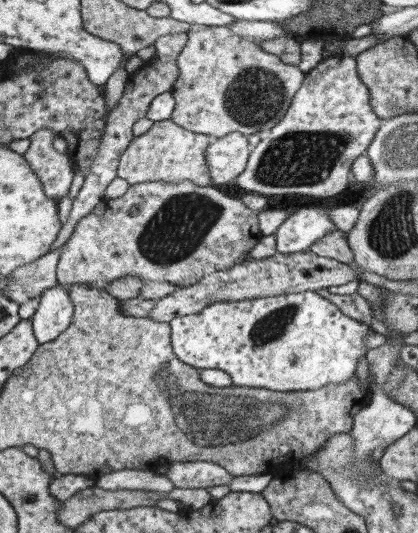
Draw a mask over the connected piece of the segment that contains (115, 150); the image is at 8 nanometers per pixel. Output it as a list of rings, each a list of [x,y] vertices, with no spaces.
[[[167,33],[158,37],[153,43],[155,48],[154,55],[147,61],[143,61],[142,66],[137,71],[129,74],[122,96],[119,97],[115,105],[108,111],[108,118],[99,149],[95,157],[92,158],[90,169],[83,174],[84,180],[80,190],[72,199],[69,216],[67,216],[65,223],[59,227],[59,233],[48,252],[61,248],[72,234],[79,220],[85,217],[99,203],[99,200],[104,197],[105,188],[109,185],[110,181],[115,179],[120,155],[122,155],[124,149],[127,149],[129,142],[133,138],[131,125],[137,119],[141,119],[141,117],[146,115],[148,105],[156,95],[166,93],[175,84],[175,80],[179,76],[176,59],[181,49],[183,49],[186,39],[185,33]]]

